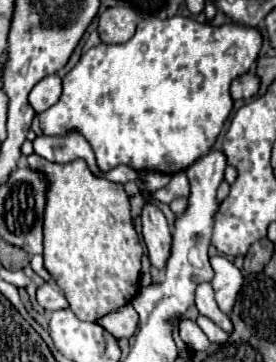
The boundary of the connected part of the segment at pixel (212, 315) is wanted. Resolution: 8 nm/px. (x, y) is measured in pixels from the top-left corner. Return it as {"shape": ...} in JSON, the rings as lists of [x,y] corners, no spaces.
{"shape":[[[199,283],[199,287],[195,289],[195,305],[197,305],[199,313],[203,313],[203,315],[207,315],[211,321],[215,321],[223,331],[227,331],[227,333],[233,331],[233,323],[231,323],[229,315],[223,313],[223,311],[219,309],[219,305],[215,303],[211,283]]]}

